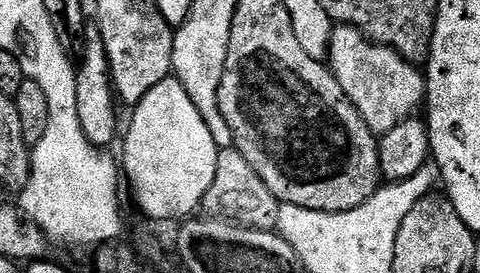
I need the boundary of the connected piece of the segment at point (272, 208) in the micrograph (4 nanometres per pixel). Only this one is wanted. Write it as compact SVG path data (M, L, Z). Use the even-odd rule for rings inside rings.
M222 147L217 153L215 181L211 181L211 189L207 189L204 210L210 216L239 221L243 227L254 227L260 231L272 231L276 228L281 212L281 204L277 202L275 193L263 183L263 177L251 169L247 157L239 153L237 148Z

